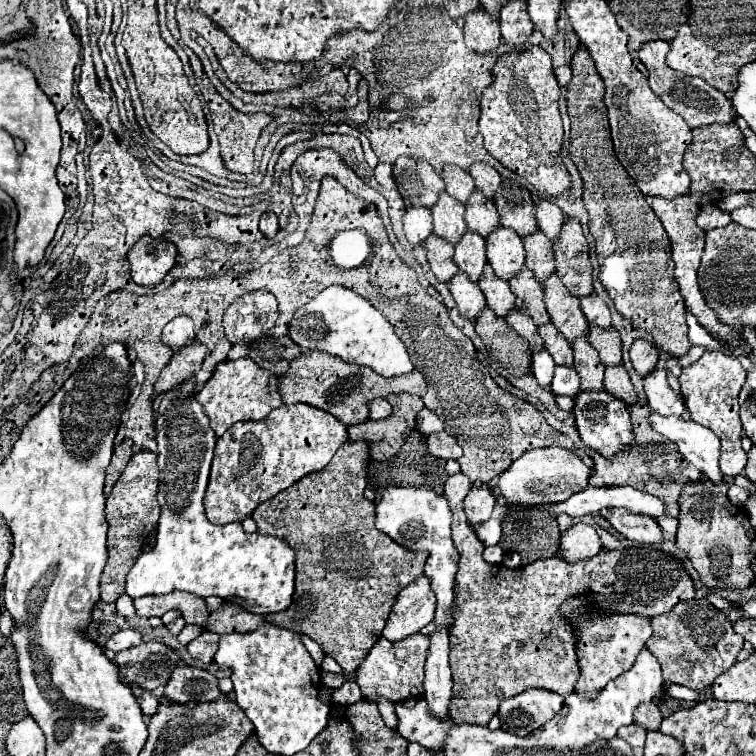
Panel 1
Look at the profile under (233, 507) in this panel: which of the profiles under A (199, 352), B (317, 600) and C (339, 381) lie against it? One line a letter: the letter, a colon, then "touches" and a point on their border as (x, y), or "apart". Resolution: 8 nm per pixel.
A: apart
B: touches (302, 477)
C: touches (319, 409)

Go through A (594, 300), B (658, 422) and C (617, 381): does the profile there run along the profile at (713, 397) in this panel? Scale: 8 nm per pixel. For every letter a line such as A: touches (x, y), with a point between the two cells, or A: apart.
A: apart
B: touches (720, 444)
C: apart

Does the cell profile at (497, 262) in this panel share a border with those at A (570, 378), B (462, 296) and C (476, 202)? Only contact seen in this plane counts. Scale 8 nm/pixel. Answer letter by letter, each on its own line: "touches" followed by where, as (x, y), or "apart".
A: apart
B: apart
C: touches (492, 231)

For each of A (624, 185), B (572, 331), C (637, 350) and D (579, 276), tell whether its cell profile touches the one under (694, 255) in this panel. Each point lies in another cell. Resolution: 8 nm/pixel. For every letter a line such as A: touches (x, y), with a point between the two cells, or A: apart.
A: touches (671, 255)
B: apart
C: apart
D: apart

